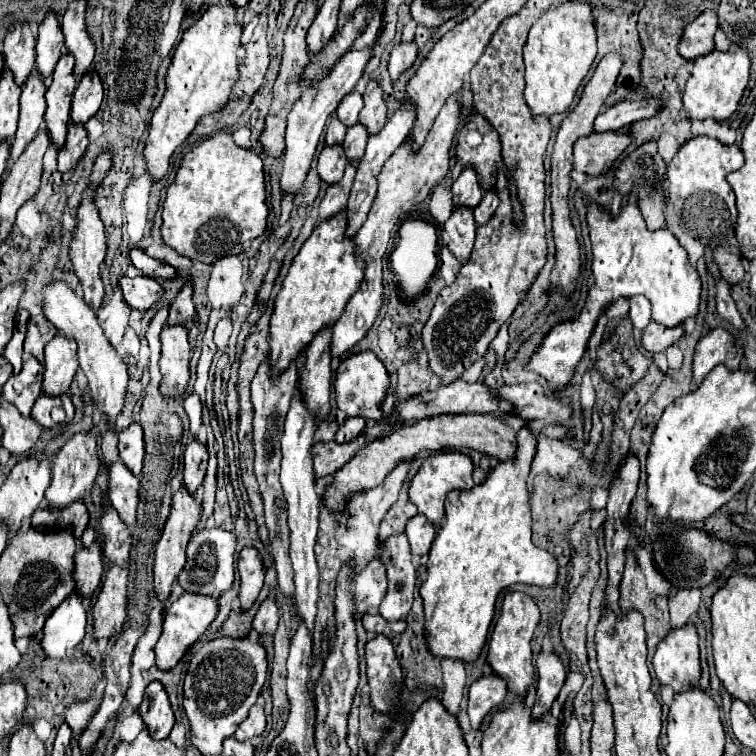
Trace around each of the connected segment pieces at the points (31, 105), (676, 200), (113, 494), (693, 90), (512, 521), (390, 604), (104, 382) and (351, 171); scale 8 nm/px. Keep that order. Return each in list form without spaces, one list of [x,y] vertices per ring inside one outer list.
[[[31,72],[31,76],[23,84],[21,94],[21,112],[19,112],[19,128],[15,132],[15,138],[11,142],[11,154],[7,160],[7,170],[11,164],[15,164],[17,156],[23,154],[27,144],[35,138],[35,132],[43,124],[43,112],[45,112],[45,80],[39,76],[39,72]]]
[[[695,136],[687,140],[667,166],[669,180],[669,202],[681,218],[681,226],[687,234],[697,238],[701,244],[711,242],[727,244],[735,238],[735,194],[727,182],[727,174],[743,166],[743,152],[739,146],[721,144],[709,136]]]
[[[115,460],[107,466],[107,498],[111,506],[119,512],[121,520],[127,526],[135,526],[137,520],[137,504],[139,504],[139,480],[131,474],[131,470],[121,462]]]
[[[731,44],[727,52],[713,50],[705,56],[695,58],[693,64],[695,68],[683,92],[683,106],[687,108],[691,120],[705,120],[705,118],[727,120],[735,112],[743,96],[743,90],[747,88],[749,82],[751,60],[747,56],[747,50],[741,44]]]
[[[529,426],[521,428],[517,434],[517,442],[519,442],[519,450],[517,450],[517,458],[511,462],[499,462],[495,470],[491,470],[491,474],[487,476],[487,480],[479,486],[473,486],[471,490],[463,490],[463,492],[451,492],[447,496],[445,502],[445,524],[441,526],[441,530],[437,532],[431,552],[429,552],[429,560],[427,560],[427,580],[419,586],[419,594],[423,598],[423,608],[425,608],[425,640],[427,640],[427,650],[437,656],[437,658],[451,658],[451,660],[461,660],[461,662],[475,662],[481,654],[481,648],[487,640],[489,634],[489,626],[495,614],[495,600],[499,596],[499,592],[511,584],[535,584],[535,586],[553,586],[557,582],[557,560],[549,554],[543,552],[541,548],[537,548],[531,542],[531,508],[529,508],[529,494],[527,494],[527,476],[529,476],[529,468],[535,456],[535,438],[533,438],[533,430]]]
[[[405,534],[391,536],[385,546],[379,548],[379,558],[385,562],[389,578],[389,588],[379,606],[379,614],[385,620],[403,620],[411,610],[417,590],[417,574]]]
[[[49,282],[43,286],[43,314],[59,332],[67,334],[69,338],[71,336],[75,338],[79,368],[87,376],[87,386],[89,386],[93,404],[97,406],[101,414],[107,416],[109,430],[115,430],[115,420],[123,410],[123,398],[125,398],[129,374],[127,374],[127,364],[119,358],[115,348],[105,338],[103,328],[97,324],[95,312],[65,282]]]
[[[347,166],[343,180],[339,184],[331,184],[327,188],[327,194],[325,194],[325,198],[321,200],[321,206],[319,206],[319,220],[317,220],[317,224],[323,222],[323,220],[333,218],[333,216],[337,216],[339,212],[345,210],[345,206],[347,206],[347,192],[351,192],[353,178],[355,178],[355,168]]]

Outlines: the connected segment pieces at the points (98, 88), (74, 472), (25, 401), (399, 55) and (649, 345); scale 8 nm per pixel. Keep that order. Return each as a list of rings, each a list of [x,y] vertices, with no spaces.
[[[89,70],[83,74],[79,86],[75,88],[71,118],[75,122],[87,122],[99,110],[101,100],[103,100],[103,84],[99,80],[99,74],[95,70]]]
[[[77,432],[73,434],[63,448],[53,456],[53,478],[51,486],[45,492],[45,504],[49,508],[65,508],[67,504],[81,500],[85,490],[93,486],[97,474],[99,474],[101,460],[97,456],[97,436],[95,432]]]
[[[25,356],[21,372],[11,376],[3,386],[3,398],[15,404],[23,416],[29,416],[31,404],[35,402],[35,396],[39,396],[41,392],[41,380],[43,380],[41,362],[33,356]]]
[[[399,42],[393,46],[391,56],[389,56],[389,74],[391,74],[393,82],[397,82],[401,72],[405,72],[415,62],[415,58],[417,58],[415,42]]]
[[[649,322],[649,326],[643,330],[641,336],[641,344],[647,352],[655,354],[655,352],[663,352],[667,346],[675,344],[679,338],[683,336],[683,326],[675,326],[675,328],[665,328],[657,322]]]

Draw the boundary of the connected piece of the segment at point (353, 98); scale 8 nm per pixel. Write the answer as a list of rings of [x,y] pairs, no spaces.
[[[349,92],[337,108],[337,118],[349,128],[349,126],[357,124],[361,108],[363,108],[363,98],[357,92]]]

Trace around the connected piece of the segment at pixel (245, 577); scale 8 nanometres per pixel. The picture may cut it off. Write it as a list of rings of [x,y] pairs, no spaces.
[[[245,548],[239,554],[237,570],[239,570],[239,576],[241,576],[239,602],[241,602],[241,610],[245,612],[257,600],[261,586],[263,586],[263,578],[265,578],[265,566],[263,566],[255,548]]]

